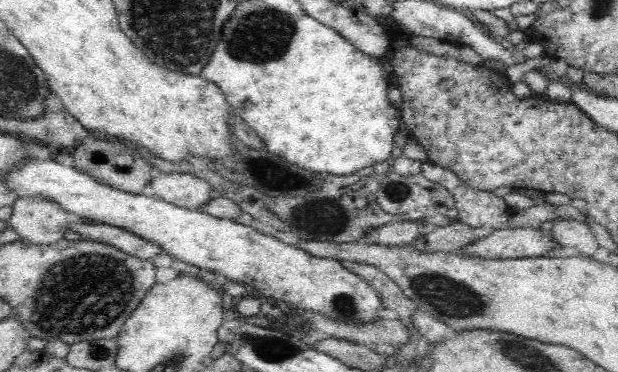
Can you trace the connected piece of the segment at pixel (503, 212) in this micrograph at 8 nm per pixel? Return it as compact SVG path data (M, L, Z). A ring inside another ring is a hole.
M431 161L422 163L422 172L427 178L443 183L443 186L453 192L455 208L458 210L457 221L467 223L473 228L499 227L507 223L512 210L503 197L496 196L494 192L475 189L454 171L437 166Z

